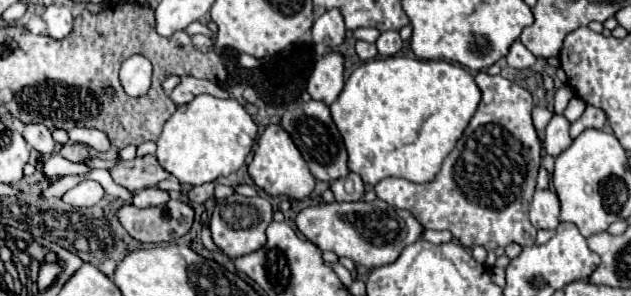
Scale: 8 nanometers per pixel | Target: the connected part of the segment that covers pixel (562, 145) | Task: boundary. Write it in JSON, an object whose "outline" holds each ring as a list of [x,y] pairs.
{"outline":[[[553,115],[553,119],[547,125],[547,135],[543,141],[543,147],[549,155],[557,157],[571,145],[569,137],[569,121],[563,115]]]}

